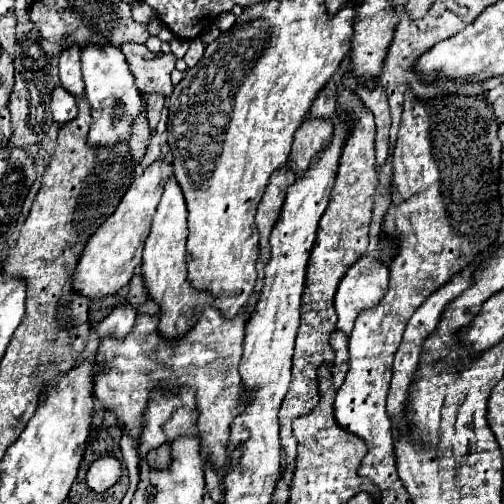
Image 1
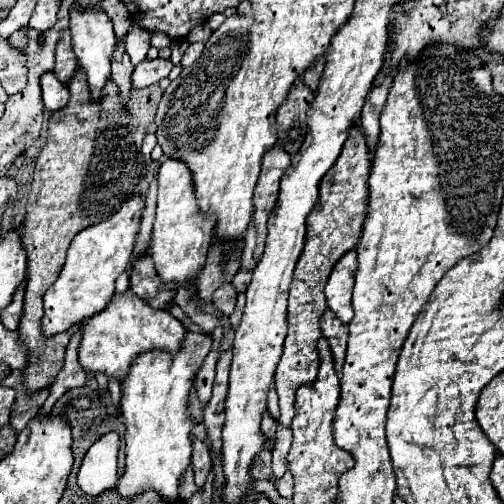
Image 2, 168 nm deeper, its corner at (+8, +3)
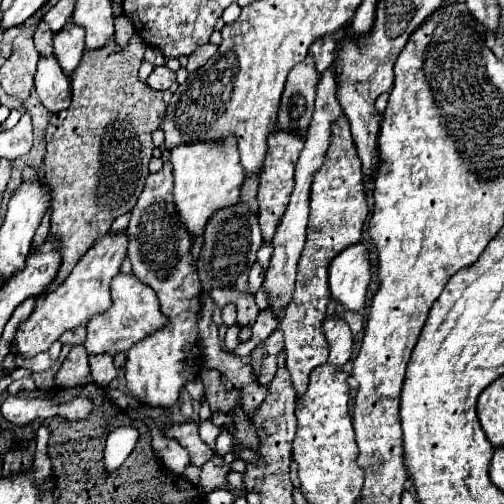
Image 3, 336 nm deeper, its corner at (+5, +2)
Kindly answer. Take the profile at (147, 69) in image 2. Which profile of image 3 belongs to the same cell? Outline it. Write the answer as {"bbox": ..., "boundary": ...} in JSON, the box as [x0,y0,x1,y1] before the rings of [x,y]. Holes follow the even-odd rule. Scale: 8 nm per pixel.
{"bbox":[147,66,175,90],"boundary":[[[157,66],[153,74],[149,76],[147,84],[153,90],[169,90],[169,86],[175,82],[175,72],[171,72],[167,66]]]}

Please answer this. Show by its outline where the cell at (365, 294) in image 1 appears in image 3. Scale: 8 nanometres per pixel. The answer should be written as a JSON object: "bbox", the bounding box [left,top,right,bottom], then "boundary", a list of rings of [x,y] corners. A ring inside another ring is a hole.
{"bbox":[329,244,371,312],"boundary":[[[365,244],[341,250],[329,264],[331,296],[353,312],[363,312],[365,294],[371,282],[371,258]]]}

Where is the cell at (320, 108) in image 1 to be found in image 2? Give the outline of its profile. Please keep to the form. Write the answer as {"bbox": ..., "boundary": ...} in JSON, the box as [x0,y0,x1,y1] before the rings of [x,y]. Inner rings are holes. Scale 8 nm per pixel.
{"bbox":[302,57,324,93],"boundary":[[[320,57],[304,75],[302,75],[302,81],[306,83],[306,87],[312,91],[312,93],[316,93],[318,91],[318,83],[320,83],[320,79],[322,79],[322,73],[324,73],[324,57]]]}

